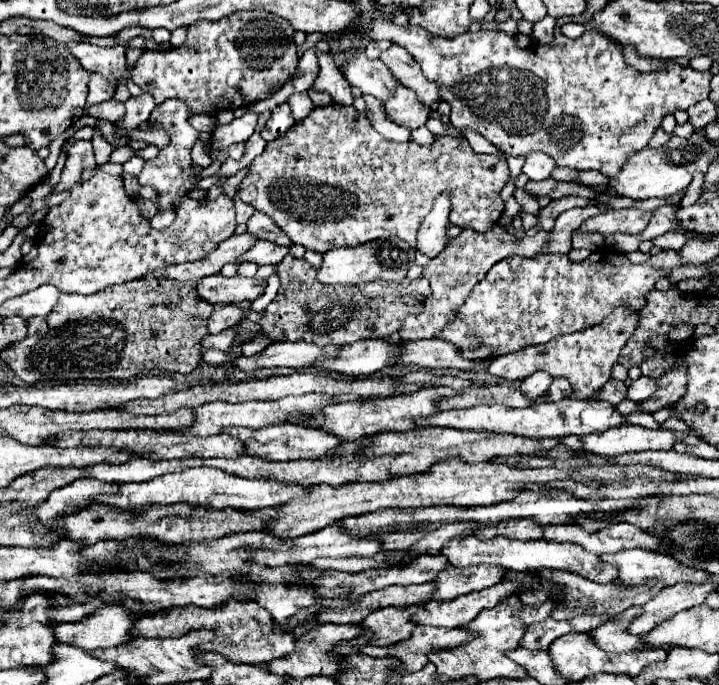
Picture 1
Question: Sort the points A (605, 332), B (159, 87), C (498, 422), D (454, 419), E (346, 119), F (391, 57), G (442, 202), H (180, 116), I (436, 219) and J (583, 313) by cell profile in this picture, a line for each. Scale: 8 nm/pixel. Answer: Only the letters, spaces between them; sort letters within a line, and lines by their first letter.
A
B
C D
E
F
G I
H
J

